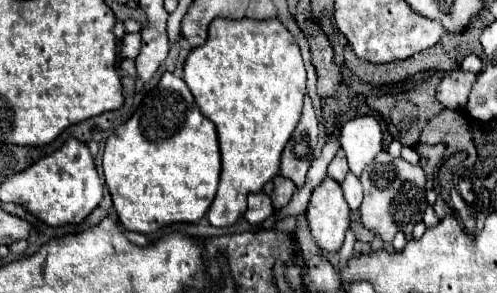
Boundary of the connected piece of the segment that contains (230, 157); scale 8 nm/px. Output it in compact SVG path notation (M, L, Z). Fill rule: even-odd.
M216 18L216 22L208 26L208 40L190 52L184 64L184 82L200 112L216 124L220 140L222 176L218 194L208 210L208 220L212 226L232 226L246 210L246 196L260 192L264 184L280 172L280 154L300 120L302 98L306 94L304 62L298 44L280 20Z

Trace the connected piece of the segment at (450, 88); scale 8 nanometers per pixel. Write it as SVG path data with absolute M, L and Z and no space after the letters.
M456 70L446 72L438 86L438 100L450 110L462 110L468 104L468 94L476 82L476 74Z

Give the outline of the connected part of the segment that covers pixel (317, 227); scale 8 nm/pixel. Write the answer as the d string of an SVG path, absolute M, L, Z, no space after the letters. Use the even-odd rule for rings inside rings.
M324 178L322 184L312 192L306 218L322 252L334 254L342 248L344 234L350 228L350 208L344 200L342 186L336 180Z

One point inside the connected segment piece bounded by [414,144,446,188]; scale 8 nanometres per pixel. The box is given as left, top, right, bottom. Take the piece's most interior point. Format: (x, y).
(431, 157)

